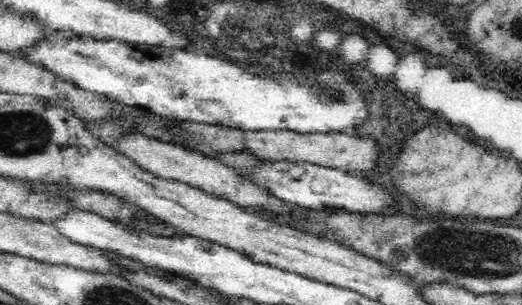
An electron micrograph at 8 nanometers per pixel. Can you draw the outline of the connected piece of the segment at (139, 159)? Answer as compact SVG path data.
M144 134L128 136L120 140L117 147L119 147L120 152L133 159L142 169L158 177L175 179L188 185L194 185L194 187L198 187L200 190L218 198L224 195L230 202L240 208L259 207L259 209L265 209L265 211L279 211L279 213L285 213L286 215L300 209L300 206L285 203L271 195L270 192L258 188L254 182L240 176L234 168L220 162L218 158L204 156L194 152L194 150L186 150L186 148L170 144L170 142L161 142L159 139L150 138Z

